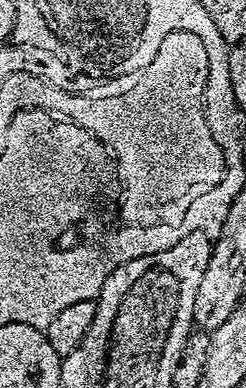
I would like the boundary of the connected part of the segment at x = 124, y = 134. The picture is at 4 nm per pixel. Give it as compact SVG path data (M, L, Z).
M174 32L163 39L161 46L155 48L150 62L143 68L138 68L137 82L135 84L131 82L131 90L127 94L123 94L123 98L107 100L107 118L109 120L103 124L103 130L113 138L115 151L119 154L119 163L122 164L122 171L118 176L119 183L122 185L121 202L123 205L117 208L122 223L129 224L132 220L143 220L143 224L147 224L147 220L175 220L175 216L179 216L179 212L183 212L183 208L187 208L187 204L191 204L191 200L195 200L195 196L199 196L199 192L207 192L207 188L211 188L211 184L215 184L215 180L219 180L219 172L223 172L225 158L221 154L221 146L217 146L213 134L209 134L209 122L205 122L205 110L203 109L203 91L207 85L208 74L209 54L205 54L201 38L197 38L197 34L192 32Z

